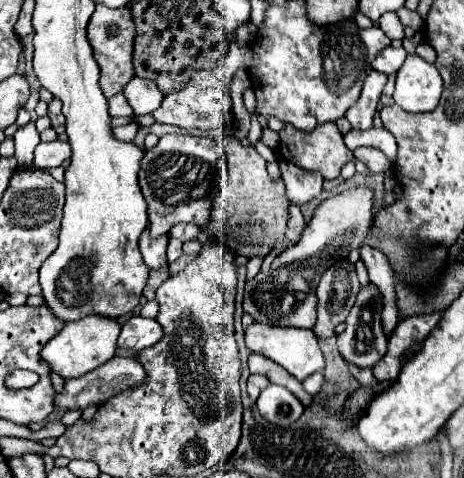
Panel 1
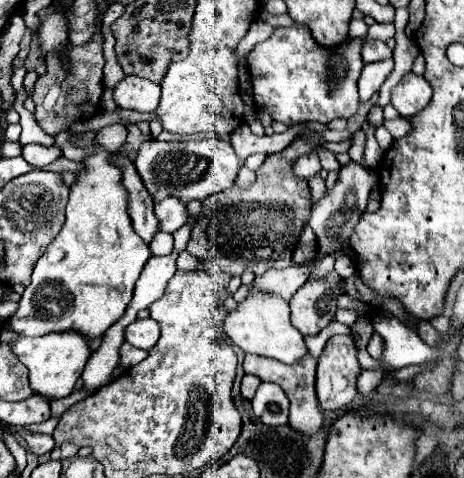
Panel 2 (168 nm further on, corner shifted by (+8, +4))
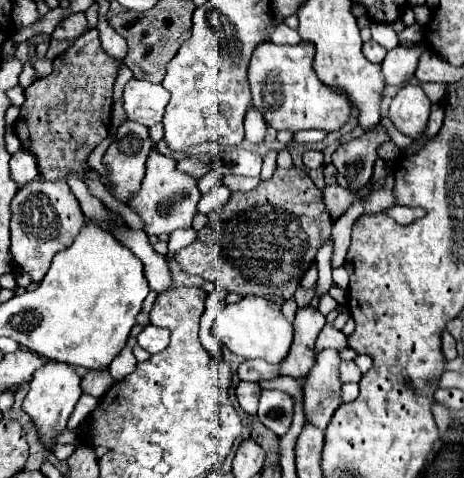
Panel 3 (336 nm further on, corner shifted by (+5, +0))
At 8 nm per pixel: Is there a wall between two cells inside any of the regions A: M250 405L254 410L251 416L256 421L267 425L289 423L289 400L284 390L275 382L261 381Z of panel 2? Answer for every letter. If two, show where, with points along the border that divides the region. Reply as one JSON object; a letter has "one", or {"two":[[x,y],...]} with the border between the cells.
{"A":"one"}

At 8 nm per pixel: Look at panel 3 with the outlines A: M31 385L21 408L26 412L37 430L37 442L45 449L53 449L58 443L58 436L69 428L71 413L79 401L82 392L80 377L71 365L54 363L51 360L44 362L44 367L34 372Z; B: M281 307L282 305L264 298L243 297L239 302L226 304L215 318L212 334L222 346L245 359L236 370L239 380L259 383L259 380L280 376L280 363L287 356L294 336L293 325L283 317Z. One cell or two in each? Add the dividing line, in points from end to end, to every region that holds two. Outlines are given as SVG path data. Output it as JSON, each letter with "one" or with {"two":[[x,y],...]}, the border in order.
{"A":"one","B":{"two":[[245,359],[260,358],[270,363],[279,364]]}}

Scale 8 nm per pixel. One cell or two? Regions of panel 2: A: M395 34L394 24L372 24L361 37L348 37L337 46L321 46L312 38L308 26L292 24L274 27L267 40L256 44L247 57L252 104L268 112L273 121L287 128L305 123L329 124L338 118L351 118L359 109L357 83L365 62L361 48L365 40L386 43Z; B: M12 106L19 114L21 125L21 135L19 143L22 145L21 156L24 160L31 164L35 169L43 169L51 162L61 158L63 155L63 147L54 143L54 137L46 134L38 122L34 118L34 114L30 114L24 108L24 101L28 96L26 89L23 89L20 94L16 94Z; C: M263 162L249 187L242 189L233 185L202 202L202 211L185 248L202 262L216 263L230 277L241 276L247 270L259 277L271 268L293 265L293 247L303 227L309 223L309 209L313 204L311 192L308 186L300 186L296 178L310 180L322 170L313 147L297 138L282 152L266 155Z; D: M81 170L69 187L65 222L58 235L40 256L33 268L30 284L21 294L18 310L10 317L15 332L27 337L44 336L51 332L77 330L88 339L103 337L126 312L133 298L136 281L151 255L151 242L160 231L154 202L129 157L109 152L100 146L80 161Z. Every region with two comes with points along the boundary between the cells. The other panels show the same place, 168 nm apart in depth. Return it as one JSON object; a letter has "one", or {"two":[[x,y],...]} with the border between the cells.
{"A":"one","B":{"two":[[54,143],[43,145],[30,142],[22,146]]},"C":{"two":[[312,153],[307,152],[300,155],[291,164],[291,171],[296,177]]},"D":{"two":[[113,153],[112,160],[120,168],[122,182],[128,192],[131,226],[149,247]]}}

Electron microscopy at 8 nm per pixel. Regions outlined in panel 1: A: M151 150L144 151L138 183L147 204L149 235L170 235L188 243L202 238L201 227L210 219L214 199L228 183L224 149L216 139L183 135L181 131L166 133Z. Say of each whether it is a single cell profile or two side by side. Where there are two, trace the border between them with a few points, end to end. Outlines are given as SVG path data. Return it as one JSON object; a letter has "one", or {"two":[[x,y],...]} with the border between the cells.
{"A":{"two":[[200,227],[190,222],[178,222],[170,229],[169,234]]}}

